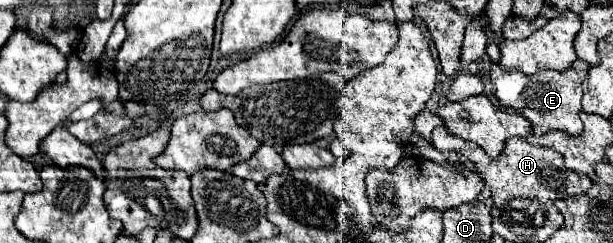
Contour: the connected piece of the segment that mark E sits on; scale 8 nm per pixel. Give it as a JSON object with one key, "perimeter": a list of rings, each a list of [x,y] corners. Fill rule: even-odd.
{"perimeter":[[[576,59],[568,69],[564,71],[552,71],[552,69],[540,69],[536,75],[524,75],[518,71],[504,71],[498,67],[498,63],[492,63],[490,69],[490,85],[492,93],[500,101],[500,105],[516,107],[522,117],[526,117],[532,123],[532,129],[536,135],[542,135],[544,131],[564,131],[568,135],[580,135],[582,123],[580,123],[580,99],[582,99],[582,81],[588,73],[588,63],[582,59]]]}

